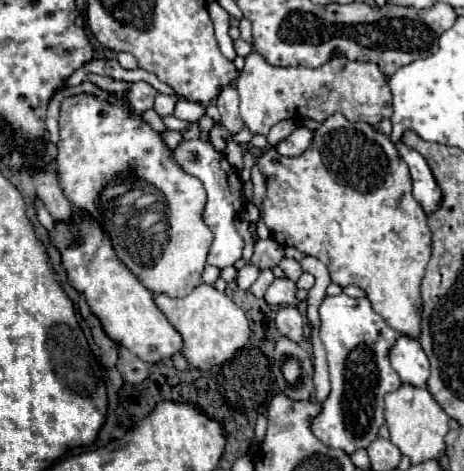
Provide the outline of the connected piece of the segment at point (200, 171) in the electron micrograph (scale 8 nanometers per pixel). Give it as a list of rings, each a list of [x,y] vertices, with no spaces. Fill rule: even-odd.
[[[191,139],[181,143],[175,149],[175,159],[177,163],[191,175],[195,175],[205,191],[207,191],[207,207],[205,207],[205,223],[211,227],[215,241],[211,245],[207,263],[209,265],[217,265],[217,267],[227,267],[227,265],[235,265],[237,259],[241,259],[241,251],[245,247],[243,237],[237,233],[233,219],[237,217],[237,213],[245,207],[245,195],[243,195],[243,181],[239,179],[237,171],[227,163],[227,159],[223,157],[223,153],[215,151],[215,147],[211,143],[205,143],[201,139]]]

